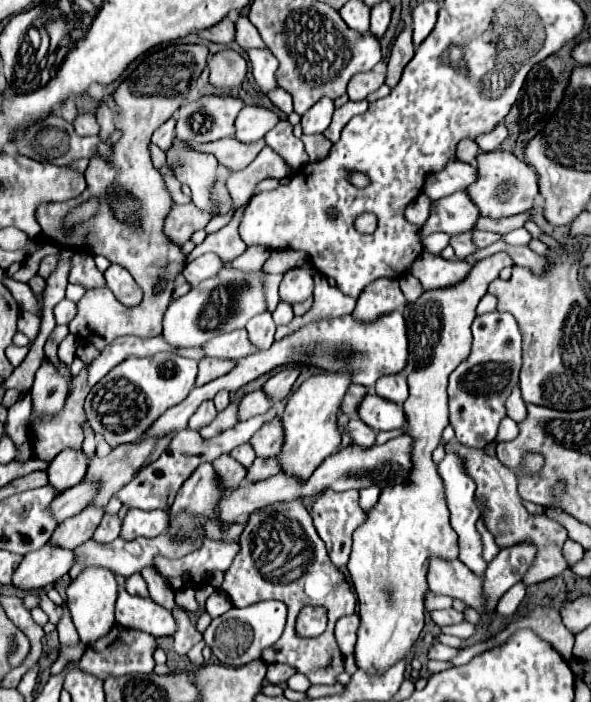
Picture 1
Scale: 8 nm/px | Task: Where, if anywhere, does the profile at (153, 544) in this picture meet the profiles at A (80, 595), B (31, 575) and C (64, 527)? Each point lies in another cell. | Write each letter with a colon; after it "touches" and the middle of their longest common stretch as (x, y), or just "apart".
A: touches (96, 566)
B: touches (74, 563)
C: touches (82, 543)

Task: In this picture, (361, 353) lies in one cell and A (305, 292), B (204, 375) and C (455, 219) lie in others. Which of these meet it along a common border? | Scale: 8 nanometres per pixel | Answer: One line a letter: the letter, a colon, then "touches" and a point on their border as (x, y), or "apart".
A: apart
B: touches (218, 377)
C: apart

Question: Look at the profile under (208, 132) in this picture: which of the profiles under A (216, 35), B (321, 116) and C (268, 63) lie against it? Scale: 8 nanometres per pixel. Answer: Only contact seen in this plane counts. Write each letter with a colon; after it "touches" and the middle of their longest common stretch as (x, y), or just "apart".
A: apart
B: apart
C: apart

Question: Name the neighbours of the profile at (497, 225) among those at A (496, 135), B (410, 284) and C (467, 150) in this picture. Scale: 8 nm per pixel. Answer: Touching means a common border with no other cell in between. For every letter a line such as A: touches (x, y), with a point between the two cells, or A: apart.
A: apart
B: apart
C: apart

